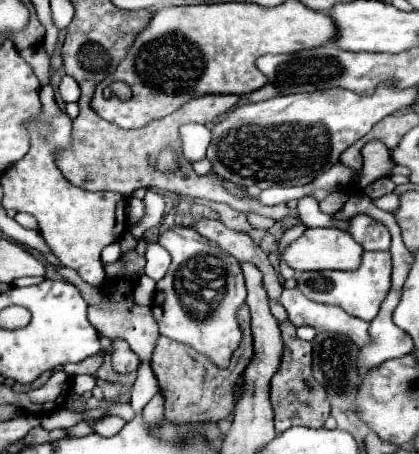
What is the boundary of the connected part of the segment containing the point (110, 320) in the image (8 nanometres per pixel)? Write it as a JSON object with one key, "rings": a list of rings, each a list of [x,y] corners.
{"rings":[[[129,252],[125,256],[125,262],[127,262],[127,272],[125,272],[125,278],[121,280],[111,280],[109,282],[109,290],[105,292],[105,298],[103,298],[103,306],[99,308],[89,308],[89,322],[101,332],[105,334],[107,338],[113,340],[113,336],[121,336],[123,340],[129,342],[131,350],[139,356],[141,362],[149,362],[151,356],[153,356],[153,350],[155,350],[155,342],[159,340],[159,332],[155,328],[155,320],[151,316],[151,310],[149,308],[141,308],[133,302],[133,284],[135,280],[133,274],[137,270],[141,270],[145,266],[145,258],[143,256],[137,256],[137,252]]]}

